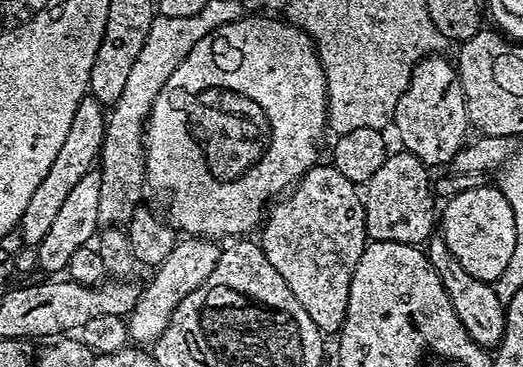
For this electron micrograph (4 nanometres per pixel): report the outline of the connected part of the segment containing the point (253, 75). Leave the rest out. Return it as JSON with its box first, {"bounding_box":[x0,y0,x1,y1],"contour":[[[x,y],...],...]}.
{"bounding_box":[145,16,329,240],"contour":[[[243,16],[203,36],[203,40],[199,40],[199,44],[195,44],[195,48],[187,52],[183,64],[179,64],[179,68],[175,68],[175,72],[167,76],[167,84],[163,84],[159,96],[155,96],[149,118],[145,122],[145,180],[150,191],[154,190],[155,193],[165,197],[165,202],[169,205],[168,221],[182,235],[222,240],[221,238],[228,239],[230,236],[248,235],[245,234],[248,230],[256,231],[266,207],[282,192],[288,191],[310,168],[318,165],[317,145],[320,144],[321,137],[327,134],[329,109],[327,108],[325,77],[321,61],[317,58],[316,45],[304,30],[289,21],[277,16],[265,17],[269,18]]]}

